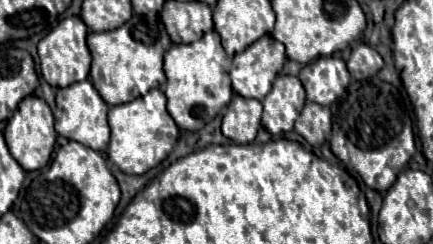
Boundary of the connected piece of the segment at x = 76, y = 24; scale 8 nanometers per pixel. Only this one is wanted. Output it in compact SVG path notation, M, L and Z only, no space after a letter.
M68 17L58 23L56 29L52 29L40 43L38 43L38 55L40 55L40 69L42 77L50 87L70 87L72 83L78 83L82 79L88 79L90 73L90 51L86 47L86 25L80 17Z

